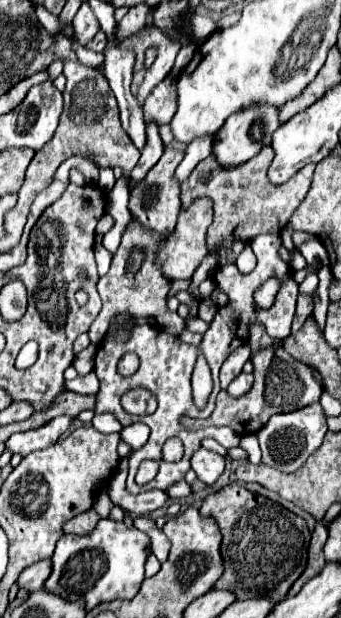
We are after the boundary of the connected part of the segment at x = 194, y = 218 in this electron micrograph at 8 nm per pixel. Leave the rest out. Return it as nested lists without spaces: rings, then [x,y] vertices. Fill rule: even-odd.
[[[196,199],[190,207],[181,208],[177,228],[172,233],[172,237],[164,243],[162,253],[158,255],[164,275],[168,275],[170,279],[184,279],[184,281],[192,279],[200,261],[208,255],[206,231],[210,227],[210,223],[212,223],[212,203],[210,203],[210,199]]]

